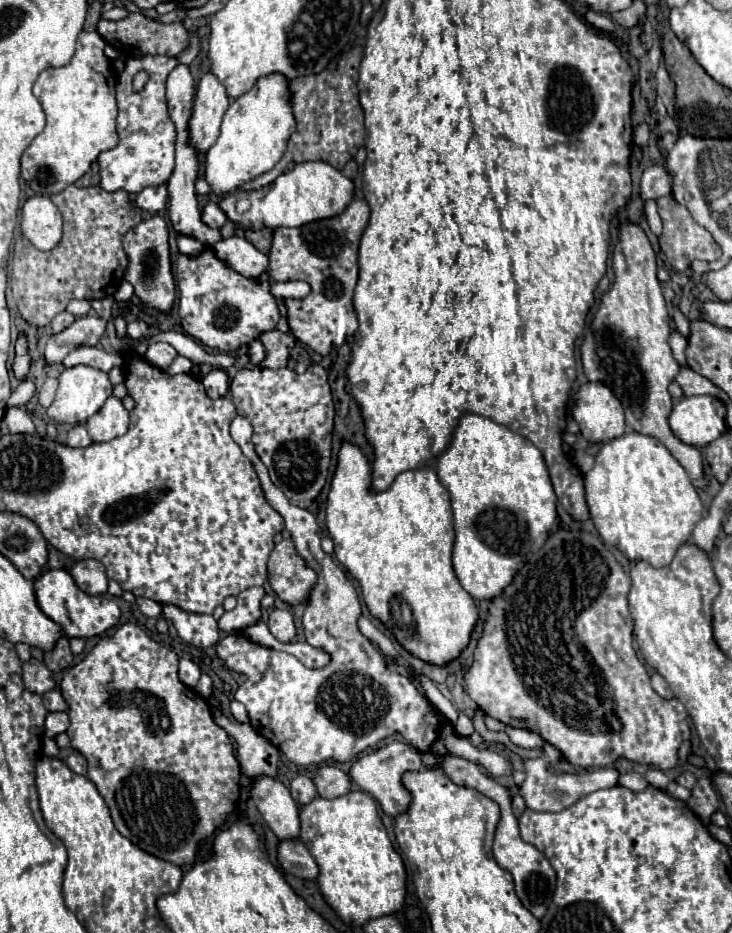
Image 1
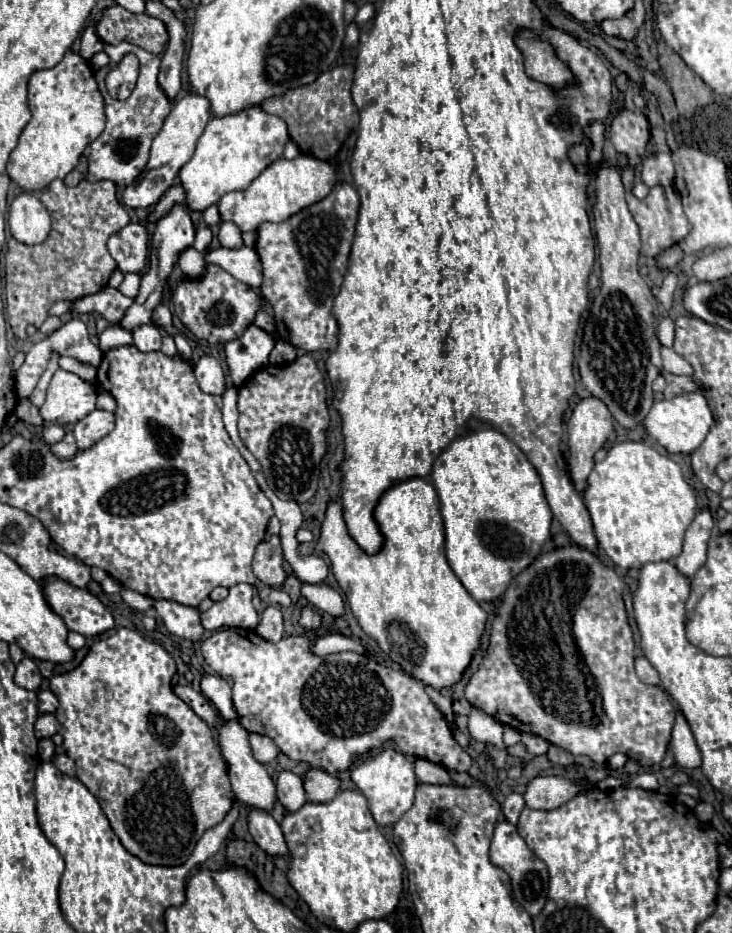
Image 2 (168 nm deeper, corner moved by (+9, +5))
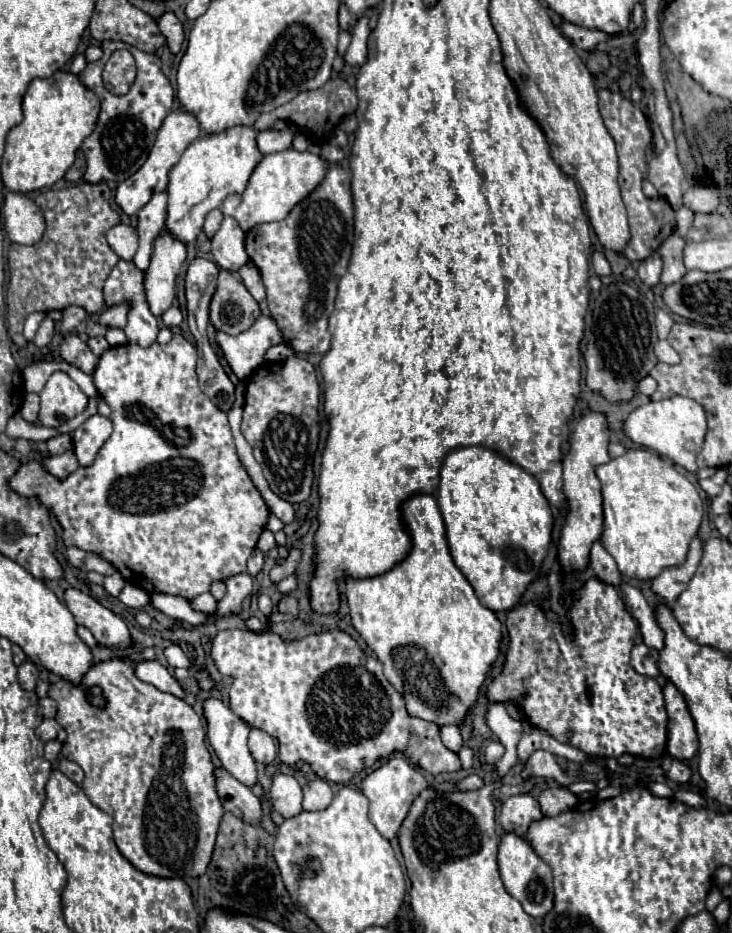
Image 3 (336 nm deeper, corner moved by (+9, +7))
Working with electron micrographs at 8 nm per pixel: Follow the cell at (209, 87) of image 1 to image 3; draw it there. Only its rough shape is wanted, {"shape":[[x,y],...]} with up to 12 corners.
{"shape":[[184,109],[172,111],[146,163],[116,189],[116,203],[136,215],[168,187],[168,171],[200,137]]}

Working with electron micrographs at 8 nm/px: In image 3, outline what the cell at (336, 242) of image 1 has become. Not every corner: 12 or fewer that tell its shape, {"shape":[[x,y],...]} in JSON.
{"shape":[[328,167],[286,219],[246,233],[296,353],[330,349],[352,241],[350,175]]}

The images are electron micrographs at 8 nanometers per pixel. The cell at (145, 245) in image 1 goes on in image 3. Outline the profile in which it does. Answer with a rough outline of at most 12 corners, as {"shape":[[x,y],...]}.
{"shape":[[116,225],[106,233],[108,245],[124,261],[138,249],[132,225]]}

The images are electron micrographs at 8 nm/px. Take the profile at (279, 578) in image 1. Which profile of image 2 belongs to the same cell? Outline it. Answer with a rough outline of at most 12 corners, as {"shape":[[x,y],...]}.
{"shape":[[278,535],[258,545],[254,575],[268,587],[284,585]]}

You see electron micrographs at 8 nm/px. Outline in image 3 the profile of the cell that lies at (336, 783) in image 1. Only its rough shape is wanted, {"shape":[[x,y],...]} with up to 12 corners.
{"shape":[[324,779],[304,785],[304,811],[322,811],[332,801]]}

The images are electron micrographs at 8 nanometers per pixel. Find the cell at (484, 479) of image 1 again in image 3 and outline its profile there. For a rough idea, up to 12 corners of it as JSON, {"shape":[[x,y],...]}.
{"shape":[[488,447],[446,455],[456,567],[510,611],[552,541],[538,481]]}

